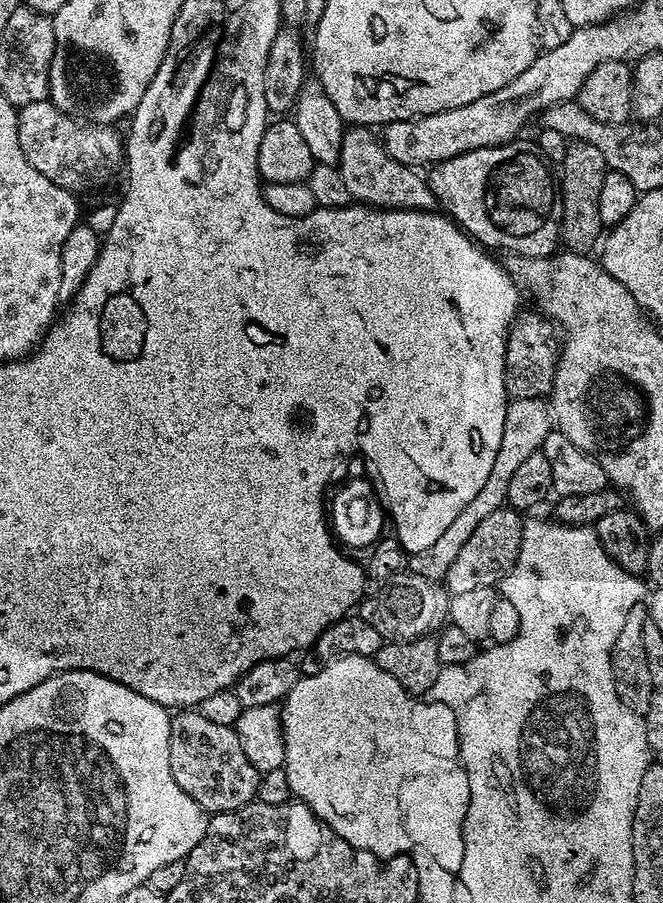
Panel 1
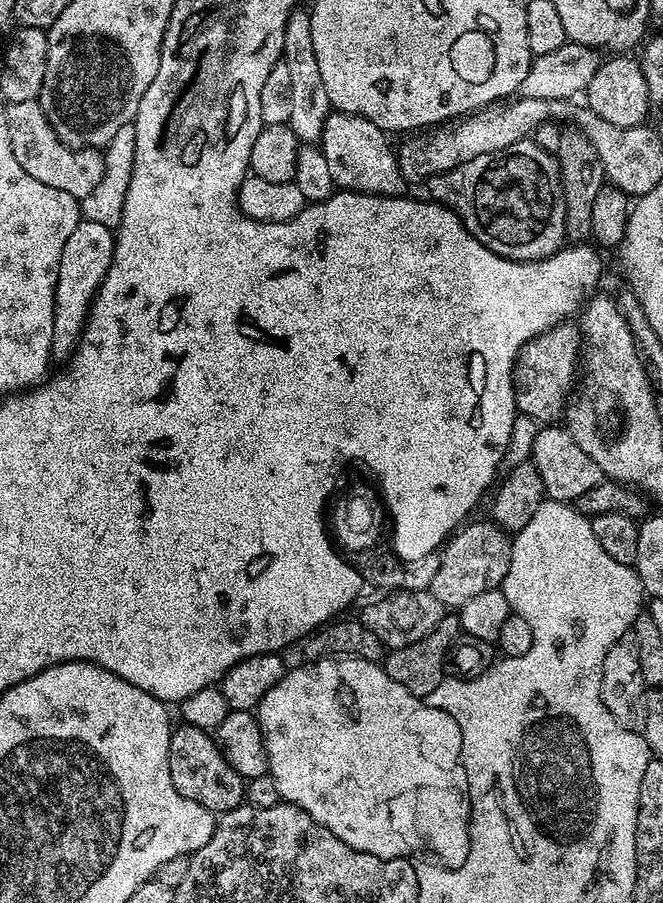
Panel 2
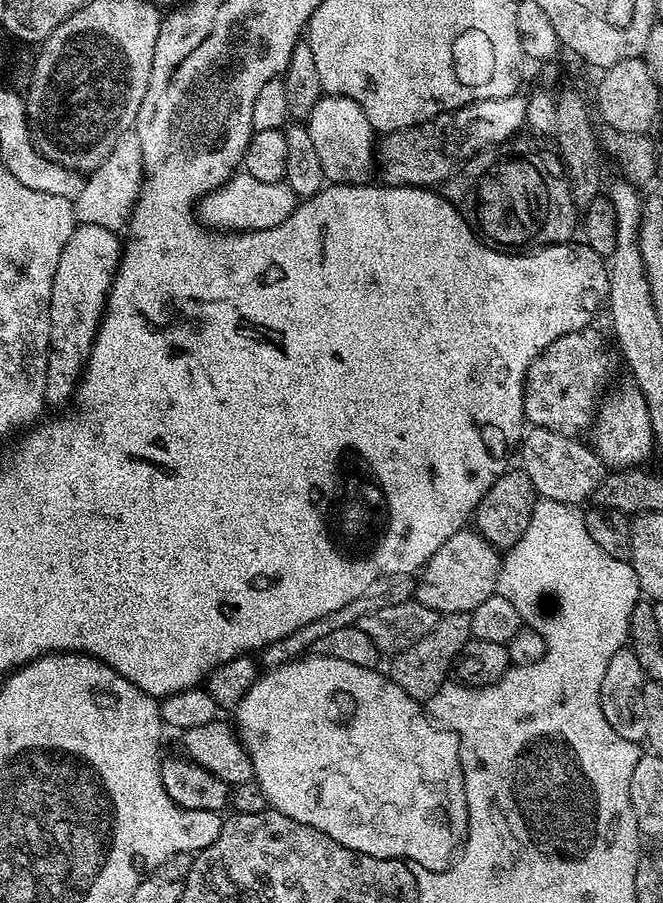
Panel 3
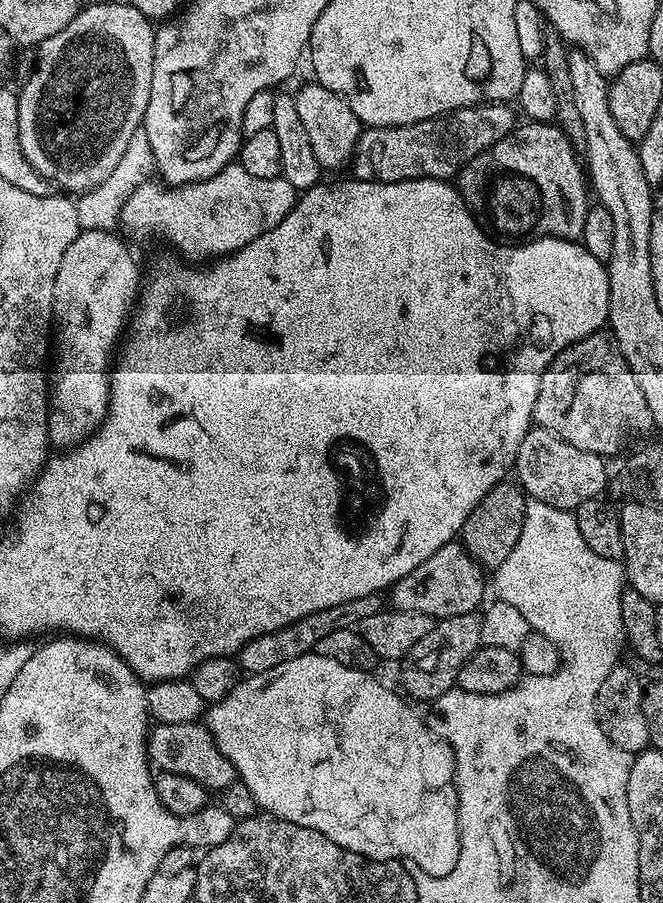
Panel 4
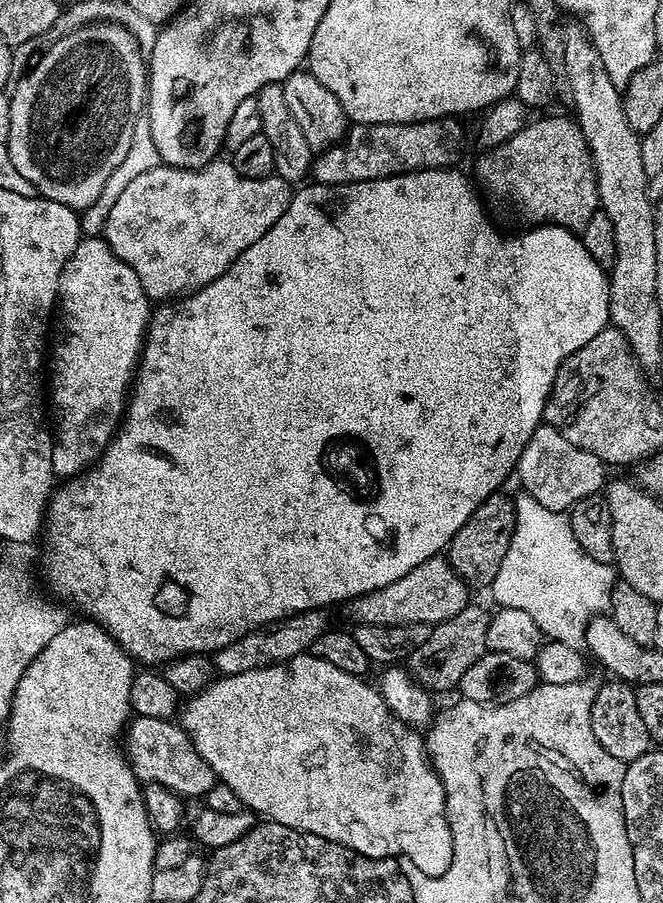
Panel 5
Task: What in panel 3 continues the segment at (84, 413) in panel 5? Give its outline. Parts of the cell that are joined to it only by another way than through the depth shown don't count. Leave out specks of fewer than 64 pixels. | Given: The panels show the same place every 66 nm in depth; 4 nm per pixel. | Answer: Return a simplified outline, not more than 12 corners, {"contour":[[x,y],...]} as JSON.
{"contour":[[77,224],[50,289],[45,401],[76,395],[121,237]]}

